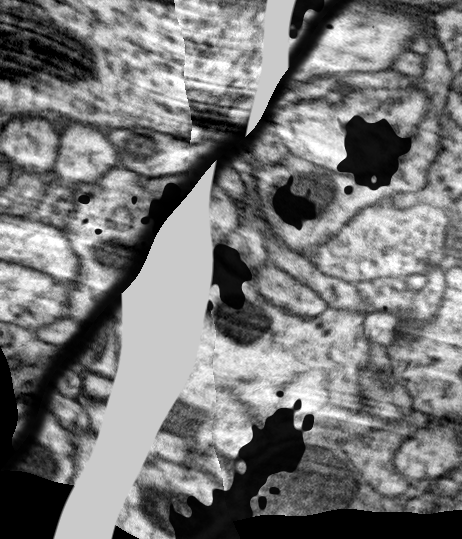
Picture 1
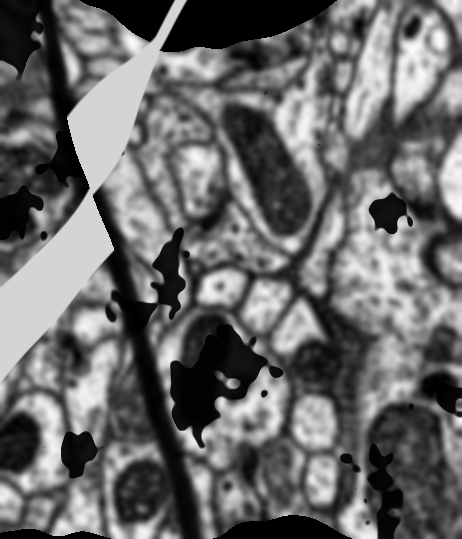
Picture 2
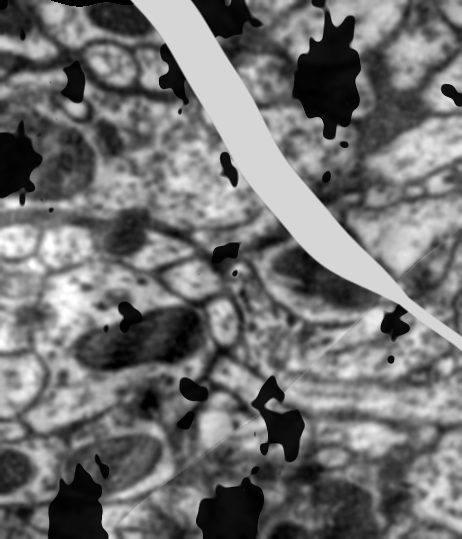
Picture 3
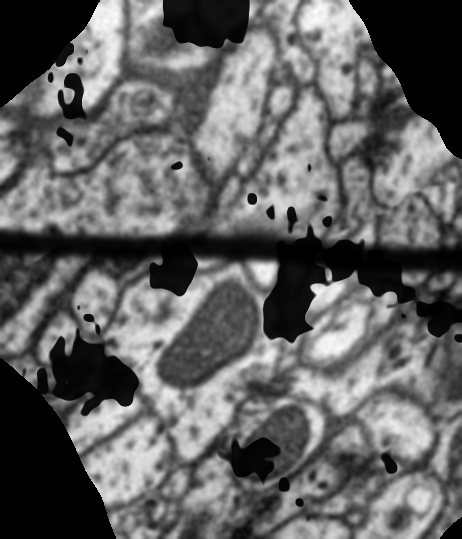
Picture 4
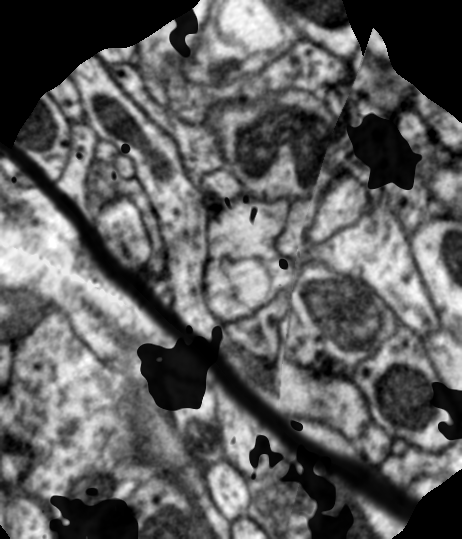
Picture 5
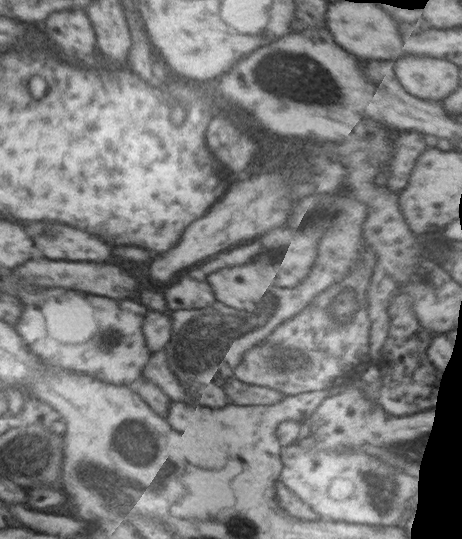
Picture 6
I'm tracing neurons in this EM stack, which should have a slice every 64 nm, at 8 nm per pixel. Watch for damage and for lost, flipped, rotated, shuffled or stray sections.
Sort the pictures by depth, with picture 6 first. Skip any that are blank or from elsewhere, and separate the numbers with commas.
6, 1, 4, 3, 2, 5

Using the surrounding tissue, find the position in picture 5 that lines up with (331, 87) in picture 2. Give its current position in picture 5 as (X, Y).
(15, 217)

